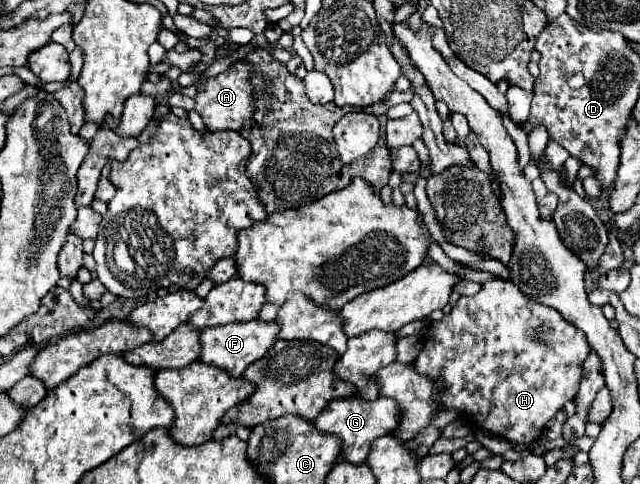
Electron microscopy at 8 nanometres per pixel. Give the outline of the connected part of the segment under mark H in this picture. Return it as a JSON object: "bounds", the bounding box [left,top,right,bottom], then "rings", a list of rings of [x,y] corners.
{"bounds":[415,278,589,444],"rings":[[[493,278],[487,280],[481,290],[475,296],[461,296],[459,302],[451,308],[451,312],[447,316],[443,316],[443,320],[433,322],[425,334],[425,346],[419,354],[419,358],[415,360],[415,368],[417,372],[429,376],[429,378],[441,378],[443,380],[443,392],[441,402],[445,404],[445,408],[457,408],[459,412],[469,414],[479,426],[483,426],[485,430],[489,430],[491,434],[505,438],[513,444],[531,444],[533,440],[537,440],[545,428],[545,424],[563,408],[565,402],[569,402],[575,394],[577,394],[577,386],[581,380],[581,366],[585,362],[585,358],[589,356],[589,344],[585,342],[585,334],[581,334],[581,330],[577,330],[573,324],[565,322],[561,318],[561,314],[555,314],[555,310],[547,310],[547,306],[539,304],[539,302],[529,302],[529,298],[525,298],[525,294],[521,294],[521,290],[517,290],[517,286],[513,286],[509,280],[501,280],[501,278]]]}

